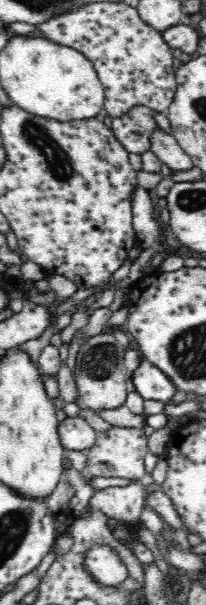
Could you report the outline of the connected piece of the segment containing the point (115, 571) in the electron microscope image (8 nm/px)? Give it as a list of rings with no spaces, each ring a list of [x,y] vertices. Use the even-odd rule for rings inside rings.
[[[97,546],[87,554],[86,568],[90,570],[90,576],[104,586],[115,586],[117,583],[124,581],[127,571],[118,560],[118,555],[114,554],[110,548]]]

